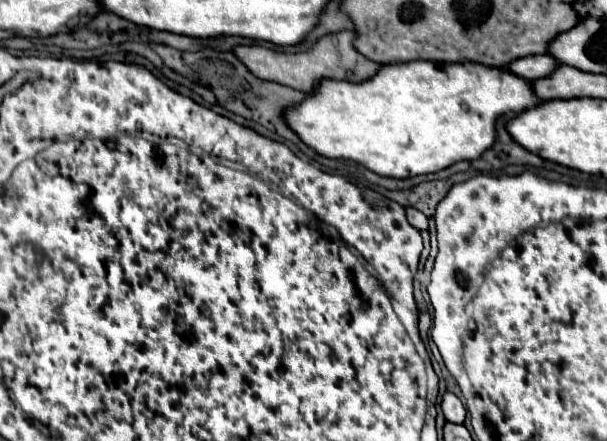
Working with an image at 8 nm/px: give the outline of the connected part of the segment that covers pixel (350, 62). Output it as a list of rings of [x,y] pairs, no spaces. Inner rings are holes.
[[[339,31],[335,35],[325,35],[323,39],[319,39],[319,43],[305,51],[305,53],[279,53],[267,47],[235,47],[237,57],[253,71],[253,75],[257,75],[259,79],[269,79],[269,81],[277,81],[281,85],[311,93],[317,89],[317,85],[323,79],[335,79],[335,81],[349,81],[349,83],[363,83],[371,77],[375,77],[379,73],[379,69],[383,65],[363,57],[353,41],[357,39],[355,31]]]

